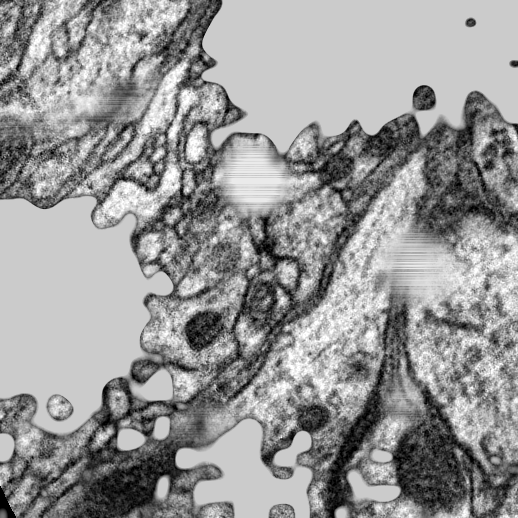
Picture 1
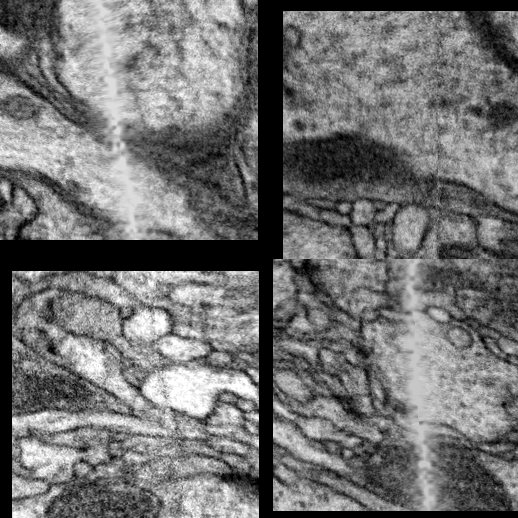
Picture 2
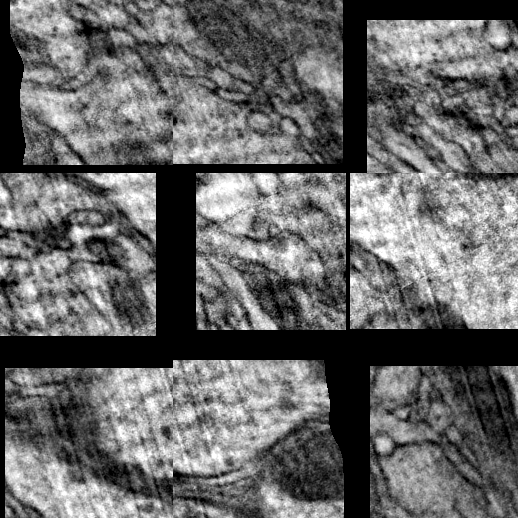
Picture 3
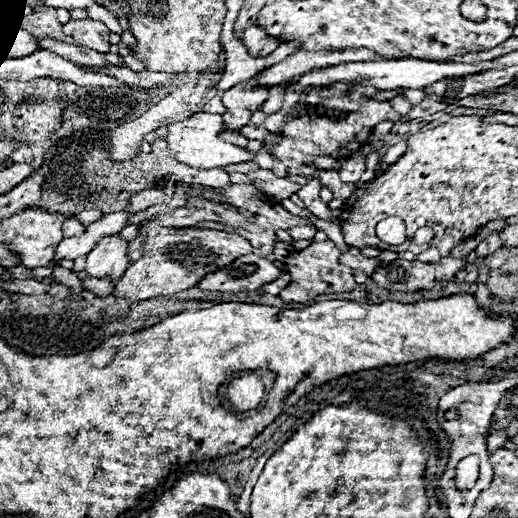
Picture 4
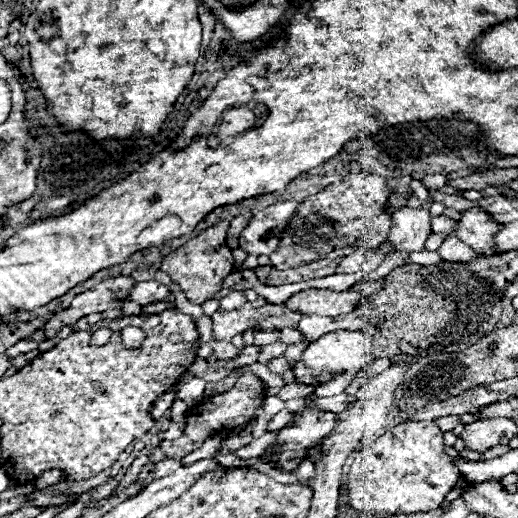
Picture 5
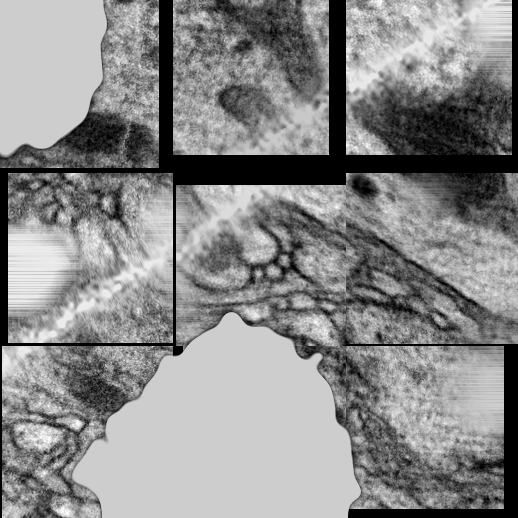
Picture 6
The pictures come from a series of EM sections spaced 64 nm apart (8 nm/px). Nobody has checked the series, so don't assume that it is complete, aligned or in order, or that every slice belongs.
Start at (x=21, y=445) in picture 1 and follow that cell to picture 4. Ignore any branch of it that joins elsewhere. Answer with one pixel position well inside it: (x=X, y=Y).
(x=35, y=234)

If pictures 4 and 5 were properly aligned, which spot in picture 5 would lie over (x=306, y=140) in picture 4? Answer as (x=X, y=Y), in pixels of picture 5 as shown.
(x=242, y=401)

